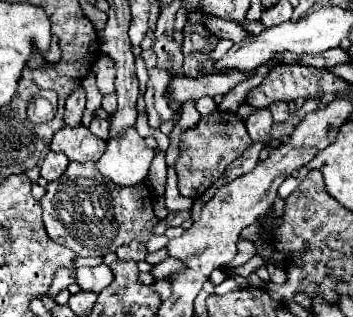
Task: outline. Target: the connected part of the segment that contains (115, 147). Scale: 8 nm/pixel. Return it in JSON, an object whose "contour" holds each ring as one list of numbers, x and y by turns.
{"contour":[[128,129,120,137,110,137,106,149,96,161,98,171,118,185,136,185,146,179,154,151,146,147,136,129]]}

